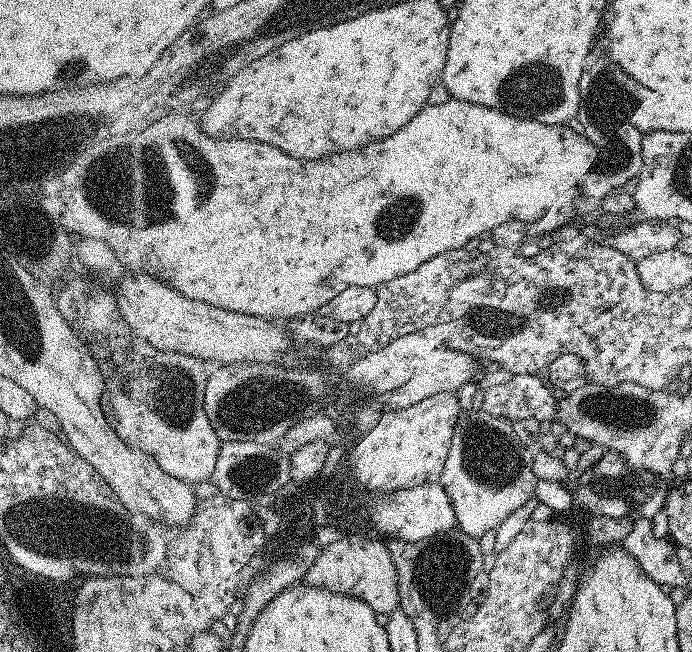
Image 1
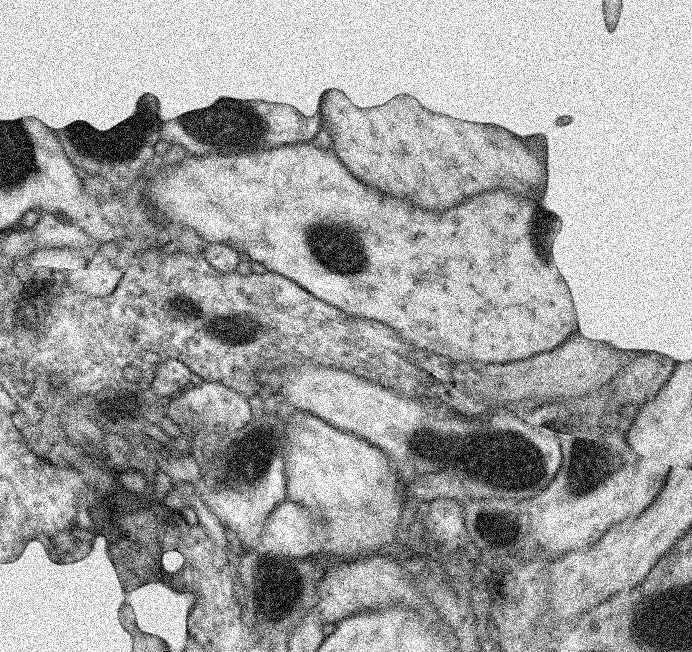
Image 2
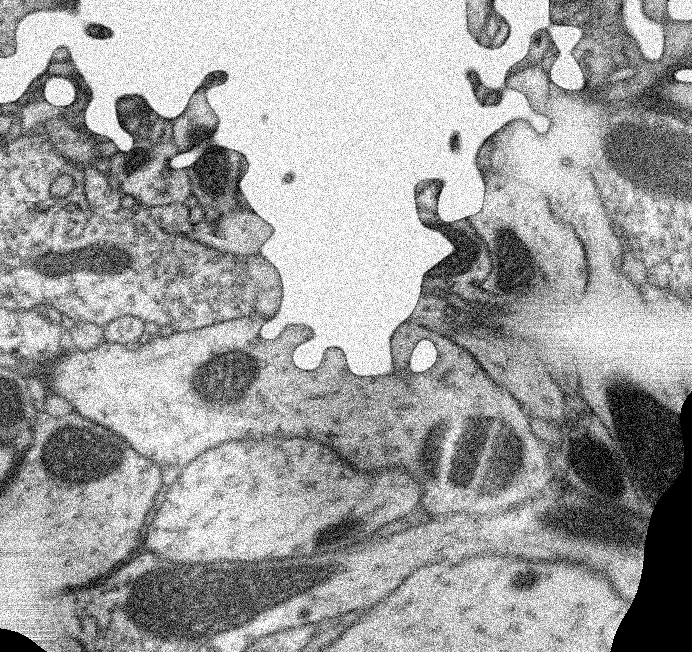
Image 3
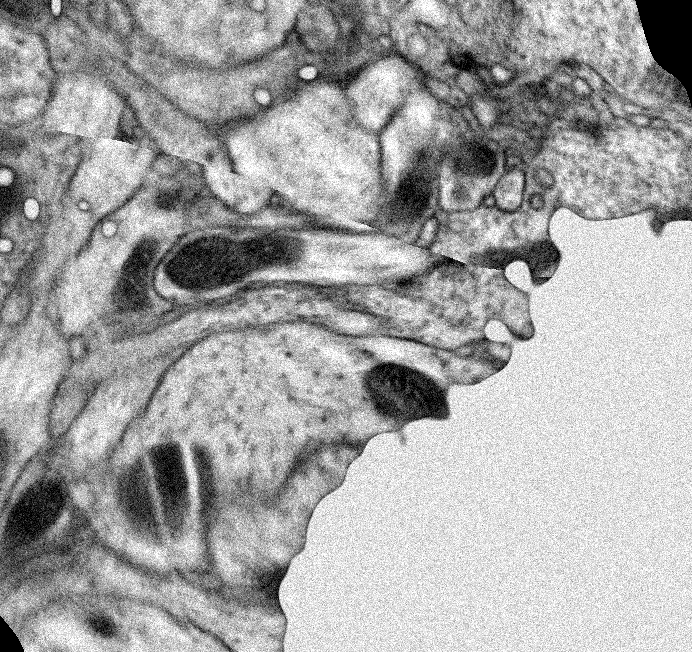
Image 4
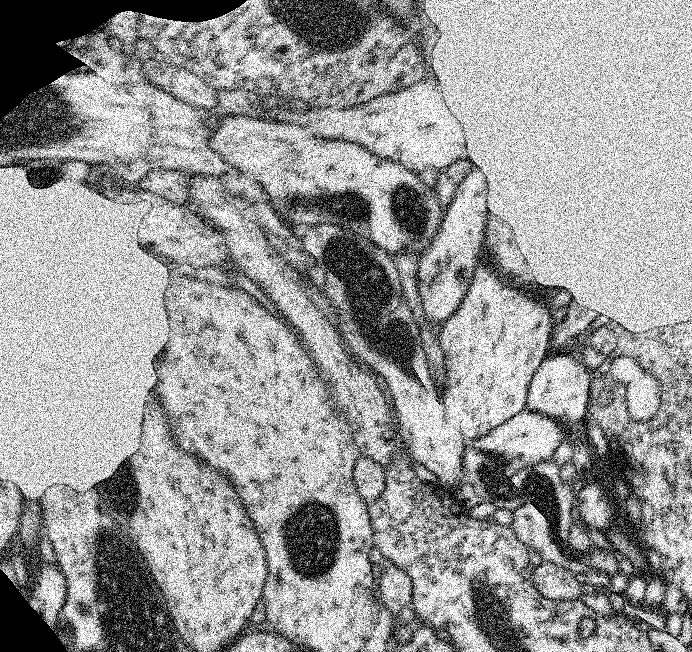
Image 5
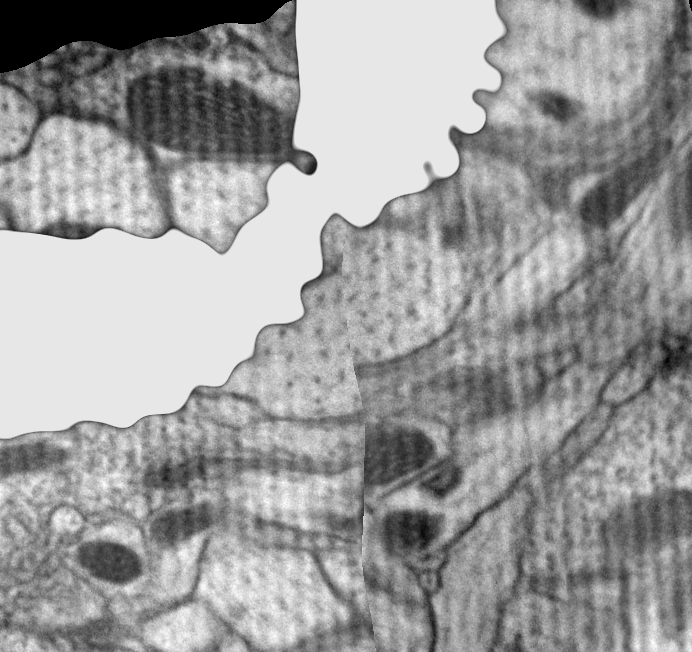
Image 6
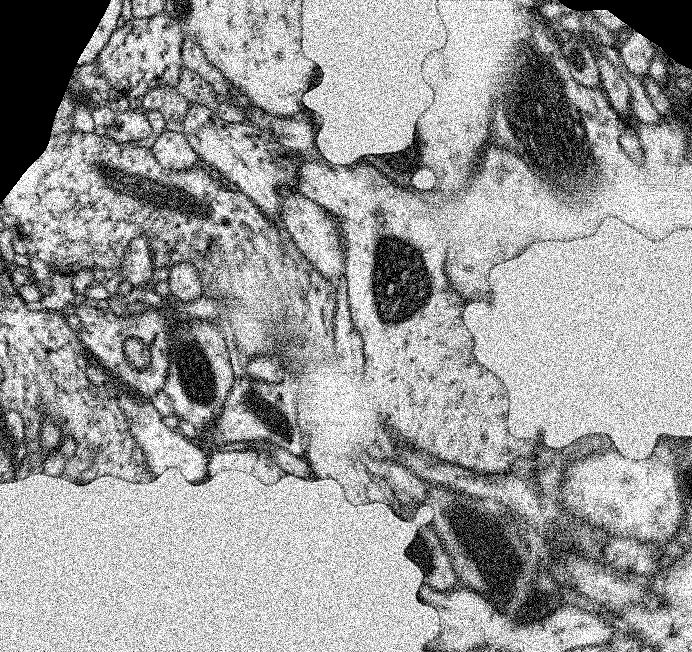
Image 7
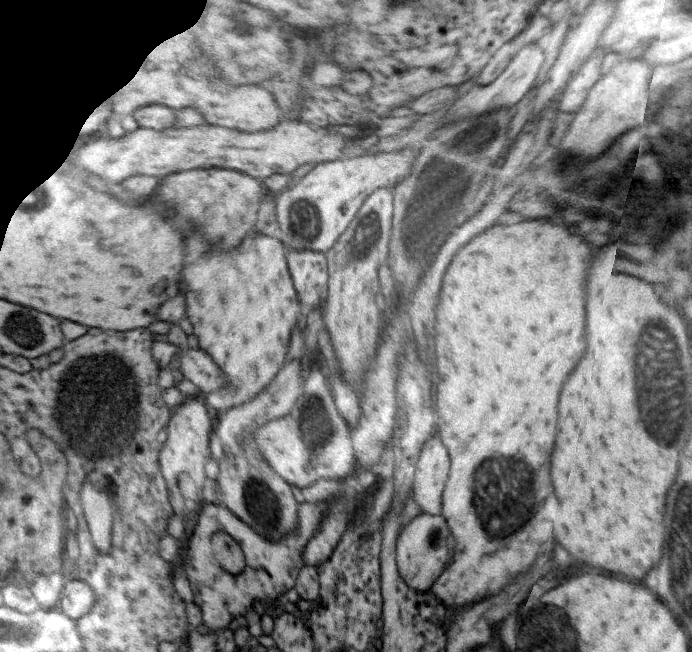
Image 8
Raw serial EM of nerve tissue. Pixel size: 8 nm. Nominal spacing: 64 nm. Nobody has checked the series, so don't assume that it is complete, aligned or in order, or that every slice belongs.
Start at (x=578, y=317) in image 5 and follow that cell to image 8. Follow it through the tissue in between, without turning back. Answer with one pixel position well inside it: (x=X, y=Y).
(x=206, y=375)

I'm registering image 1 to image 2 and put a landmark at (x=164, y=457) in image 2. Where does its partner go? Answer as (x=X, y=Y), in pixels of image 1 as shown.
(x=569, y=457)

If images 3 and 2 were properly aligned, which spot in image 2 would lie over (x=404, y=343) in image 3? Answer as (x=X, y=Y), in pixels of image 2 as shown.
(x=489, y=337)

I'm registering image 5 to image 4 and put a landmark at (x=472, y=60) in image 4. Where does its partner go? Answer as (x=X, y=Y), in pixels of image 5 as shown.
(x=623, y=467)

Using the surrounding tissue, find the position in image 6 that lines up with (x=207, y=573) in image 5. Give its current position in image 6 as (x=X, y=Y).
(x=231, y=211)

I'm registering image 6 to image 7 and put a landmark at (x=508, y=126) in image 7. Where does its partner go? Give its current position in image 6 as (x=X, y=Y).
(x=173, y=150)

